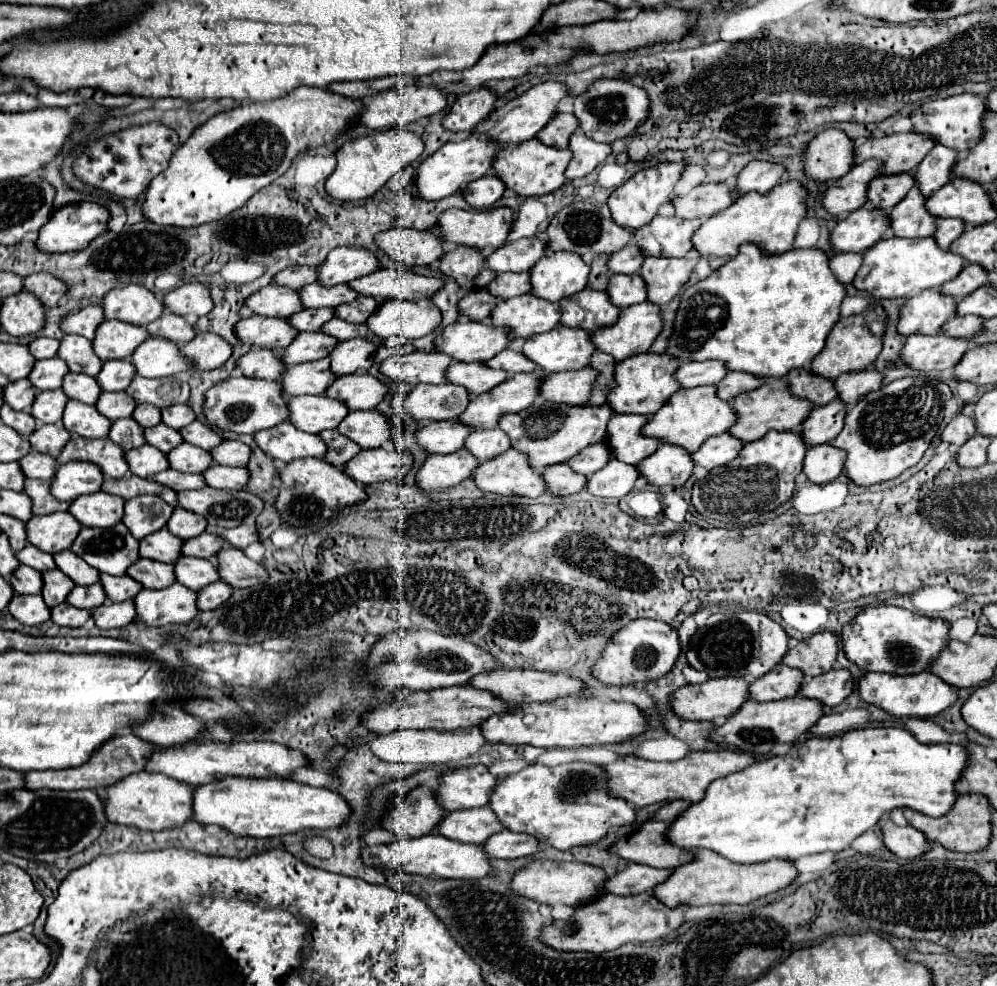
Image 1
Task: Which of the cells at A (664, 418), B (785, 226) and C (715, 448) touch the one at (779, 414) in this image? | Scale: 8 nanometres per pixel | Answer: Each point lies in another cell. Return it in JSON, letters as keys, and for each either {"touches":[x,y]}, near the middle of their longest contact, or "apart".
{"A":{"touches":[736,415]},"B":"apart","C":{"touches":[737,437]}}

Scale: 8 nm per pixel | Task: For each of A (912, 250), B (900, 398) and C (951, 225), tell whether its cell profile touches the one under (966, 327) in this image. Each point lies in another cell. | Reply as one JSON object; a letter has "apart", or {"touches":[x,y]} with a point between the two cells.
{"A":"apart","B":"apart","C":"apart"}

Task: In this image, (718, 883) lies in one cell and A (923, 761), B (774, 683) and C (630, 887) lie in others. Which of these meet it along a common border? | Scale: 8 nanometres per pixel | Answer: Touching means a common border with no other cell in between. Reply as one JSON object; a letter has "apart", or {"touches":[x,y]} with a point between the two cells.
{"A":{"touches":[733,861]},"B":"apart","C":{"touches":[662,881]}}

